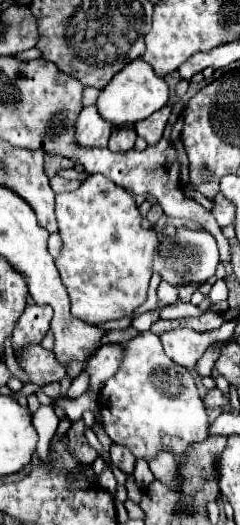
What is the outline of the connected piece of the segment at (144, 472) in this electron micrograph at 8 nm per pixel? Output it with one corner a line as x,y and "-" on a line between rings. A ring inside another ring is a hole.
138,460
136,462
136,468
134,468
134,480
136,480
136,486
140,488
140,490
144,490
144,488
148,488
148,484
152,484
152,480
154,480
154,474
150,472
150,468
148,468
148,462
144,462
144,460

